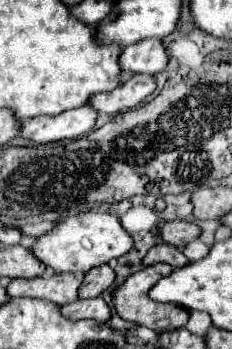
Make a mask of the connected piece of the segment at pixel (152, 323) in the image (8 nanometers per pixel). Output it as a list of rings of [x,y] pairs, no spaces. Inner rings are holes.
[[[152,264],[152,266],[146,266],[142,268],[140,272],[136,274],[130,274],[118,288],[114,288],[112,292],[112,302],[114,302],[114,308],[118,312],[120,318],[128,320],[128,322],[134,322],[134,324],[140,324],[140,326],[146,326],[146,328],[152,328],[154,332],[166,332],[166,330],[176,330],[180,326],[184,326],[188,322],[188,316],[190,312],[186,308],[180,308],[180,306],[174,306],[174,304],[158,304],[158,302],[152,302],[148,298],[148,290],[164,276],[168,276],[172,272],[172,266],[170,264]]]

